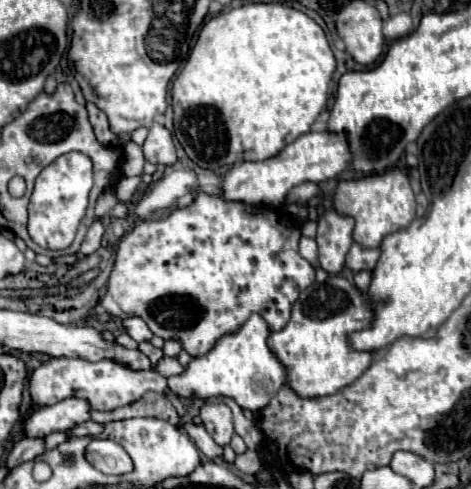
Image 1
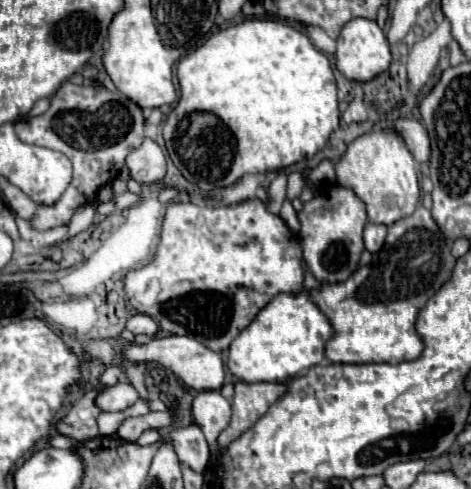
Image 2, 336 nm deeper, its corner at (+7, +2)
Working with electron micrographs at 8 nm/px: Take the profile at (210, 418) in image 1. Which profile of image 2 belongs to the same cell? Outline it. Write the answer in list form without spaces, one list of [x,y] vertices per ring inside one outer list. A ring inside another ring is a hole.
[[[200,391],[192,403],[194,421],[202,427],[212,459],[218,455],[218,435],[230,423],[230,403],[220,395],[220,391]]]

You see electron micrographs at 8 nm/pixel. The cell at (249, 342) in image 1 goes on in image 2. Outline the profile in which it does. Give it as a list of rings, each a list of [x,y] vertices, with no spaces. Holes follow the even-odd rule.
[[[306,271],[300,293],[280,293],[256,315],[256,319],[230,343],[228,369],[234,377],[246,383],[286,381],[326,361],[324,345],[334,335],[334,329],[328,317],[312,301],[312,291],[318,287],[320,283],[314,275]]]

